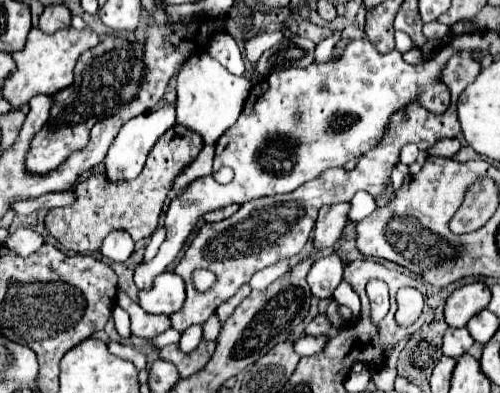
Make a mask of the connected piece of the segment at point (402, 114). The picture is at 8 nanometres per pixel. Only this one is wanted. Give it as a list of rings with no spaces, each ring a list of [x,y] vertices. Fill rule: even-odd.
[[[464,50],[462,54],[454,54],[450,62],[446,62],[446,70],[442,70],[442,82],[446,82],[450,88],[451,103],[444,114],[436,116],[428,112],[426,108],[418,106],[418,102],[410,102],[410,106],[390,116],[382,142],[378,142],[378,146],[370,150],[370,154],[362,156],[356,168],[326,170],[316,180],[306,182],[304,186],[300,186],[298,190],[290,194],[250,200],[244,206],[240,206],[240,210],[234,216],[216,224],[204,224],[174,270],[186,282],[186,302],[174,316],[170,316],[172,328],[178,332],[184,332],[192,324],[204,324],[208,316],[214,314],[222,302],[234,296],[234,292],[252,278],[254,272],[278,262],[280,258],[296,256],[308,242],[318,210],[322,206],[336,204],[336,202],[350,202],[358,190],[366,190],[372,196],[378,196],[384,190],[384,182],[390,176],[392,168],[398,164],[400,148],[404,144],[414,142],[420,150],[428,150],[430,146],[434,146],[436,140],[454,138],[456,134],[460,134],[460,124],[456,118],[456,100],[460,92],[480,72],[480,58],[474,58],[474,54],[478,52],[480,50],[472,50],[472,52]],[[198,268],[212,270],[216,274],[216,284],[206,292],[196,290],[196,286],[192,284],[192,270],[198,270]]]

